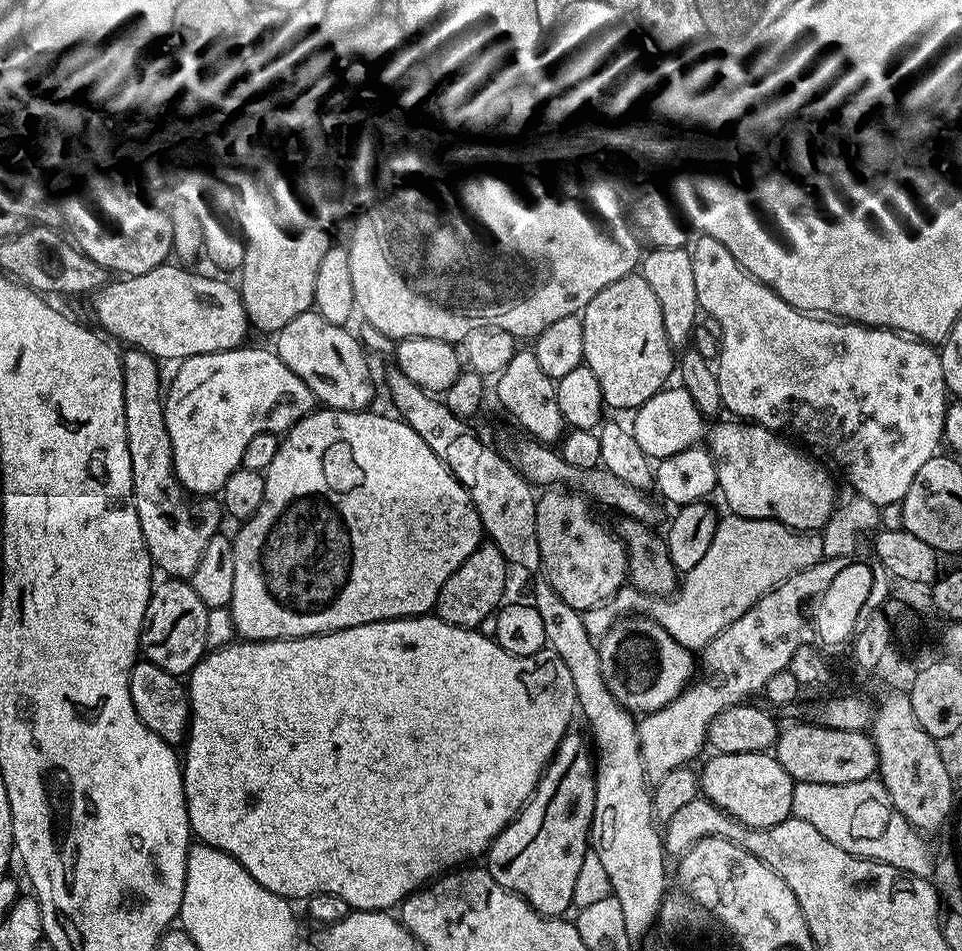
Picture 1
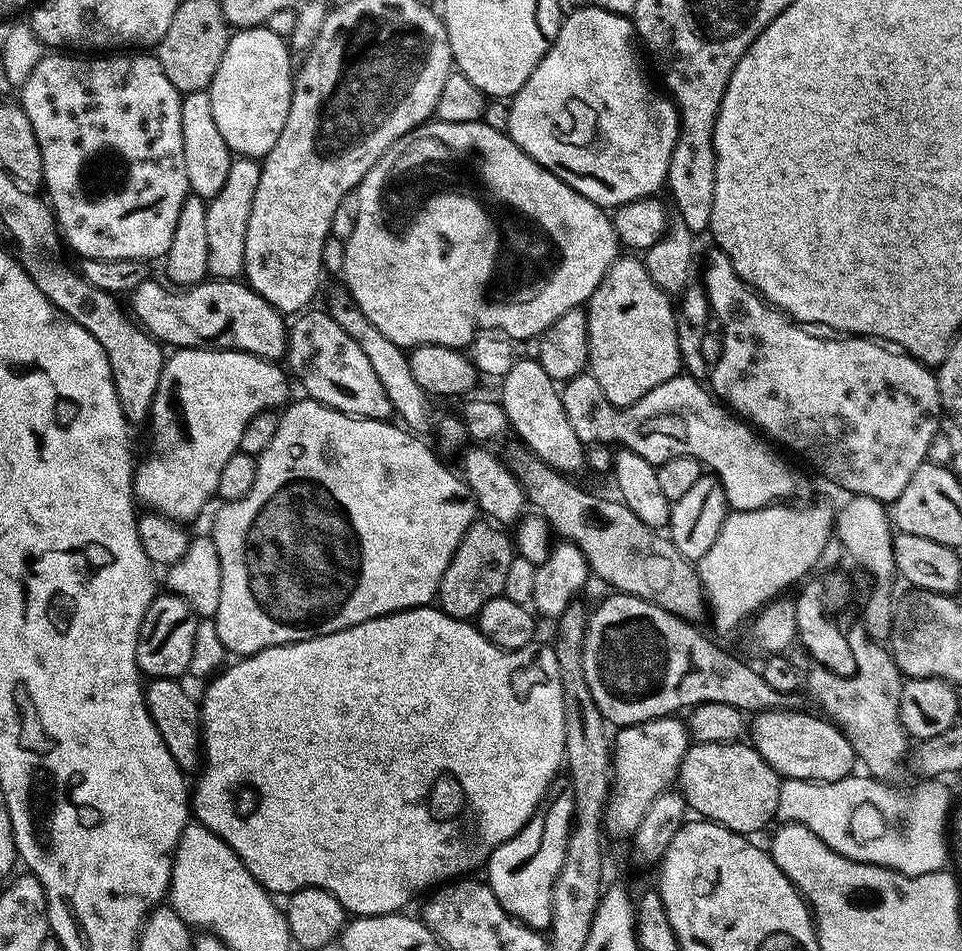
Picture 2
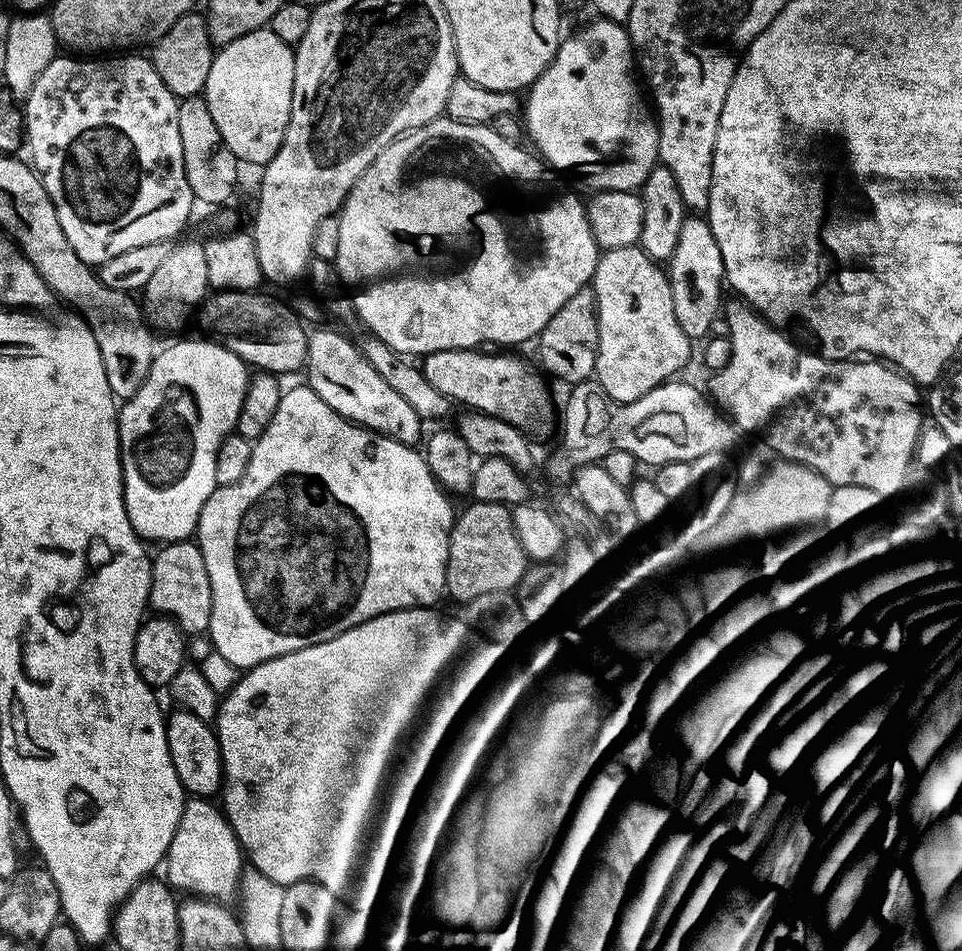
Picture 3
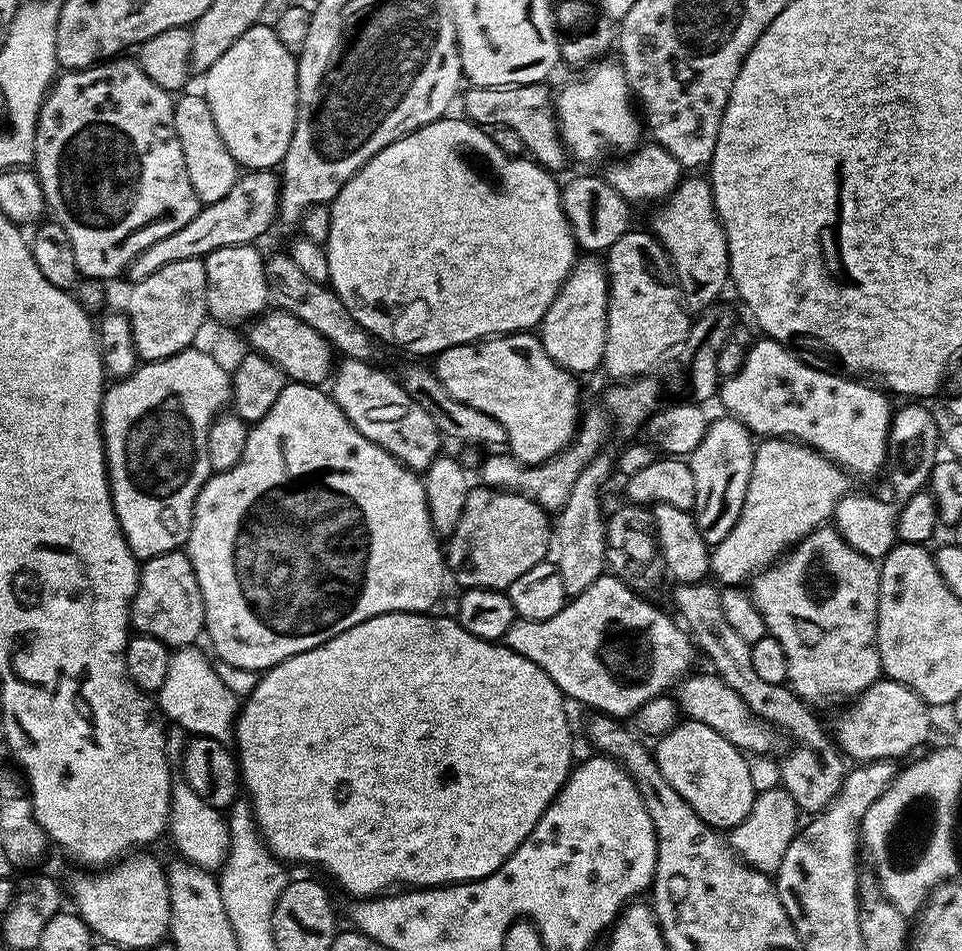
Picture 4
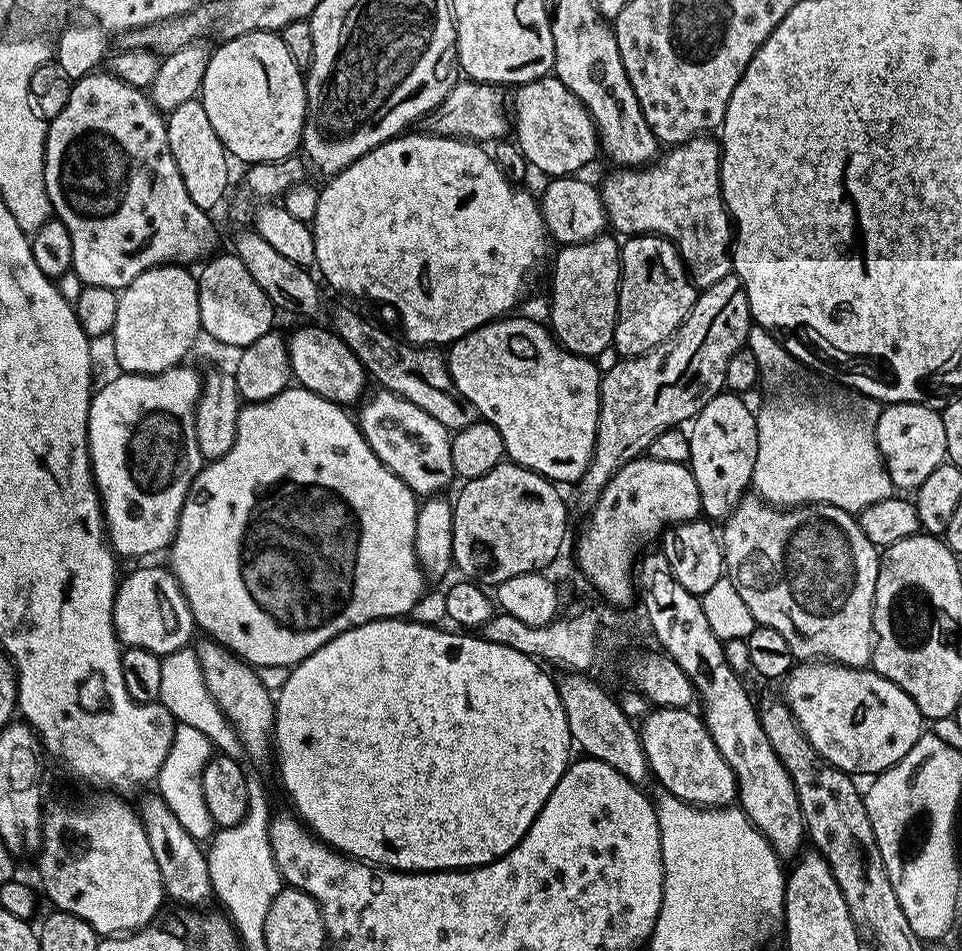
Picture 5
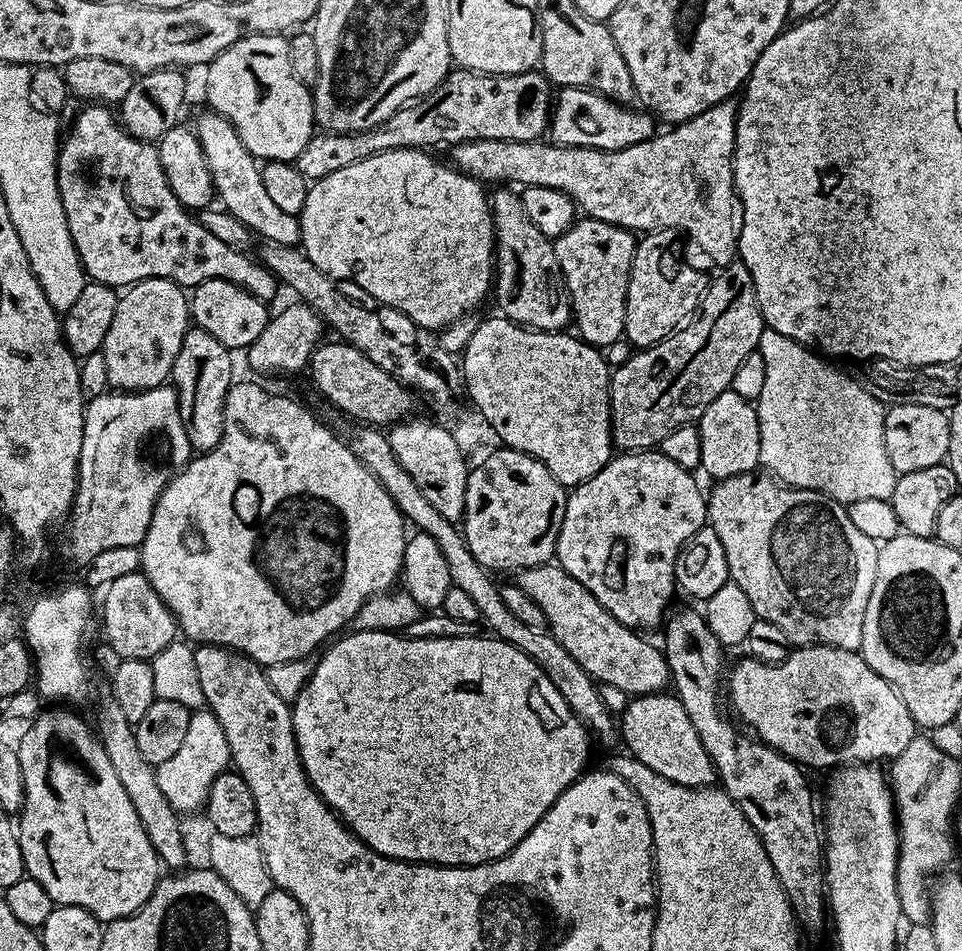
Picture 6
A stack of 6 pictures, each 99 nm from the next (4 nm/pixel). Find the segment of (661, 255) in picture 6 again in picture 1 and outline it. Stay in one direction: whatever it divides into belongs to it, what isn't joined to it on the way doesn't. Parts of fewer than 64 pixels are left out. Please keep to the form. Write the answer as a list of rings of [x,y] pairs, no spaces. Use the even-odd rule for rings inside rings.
[[[629,278],[610,282],[606,290],[598,290],[592,302],[584,307],[584,364],[594,370],[594,378],[598,378],[600,393],[605,405],[612,408],[629,408],[635,410],[643,401],[654,398],[656,392],[666,387],[664,376],[673,375],[674,350],[664,339],[662,330],[662,306],[656,304],[654,290],[646,286],[639,278]]]

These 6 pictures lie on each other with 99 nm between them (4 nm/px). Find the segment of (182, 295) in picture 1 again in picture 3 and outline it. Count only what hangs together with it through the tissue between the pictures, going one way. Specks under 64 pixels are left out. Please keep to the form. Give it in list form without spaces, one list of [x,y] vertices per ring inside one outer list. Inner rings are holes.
[[[256,290],[251,292],[216,292],[211,299],[200,305],[198,320],[200,316],[201,326],[212,327],[217,332],[215,335],[218,337],[219,343],[242,357],[245,364],[253,369],[273,374],[296,372],[299,368],[301,371],[308,362],[308,332],[305,321],[301,320],[289,305],[287,308],[282,301],[271,300],[268,296],[259,296],[260,294]]]

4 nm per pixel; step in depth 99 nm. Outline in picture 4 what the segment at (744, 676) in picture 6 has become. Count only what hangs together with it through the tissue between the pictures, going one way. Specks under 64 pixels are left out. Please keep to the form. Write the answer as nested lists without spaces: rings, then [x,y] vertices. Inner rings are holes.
[[[887,678],[874,681],[849,704],[852,705],[836,720],[834,740],[849,761],[856,760],[852,762],[899,761],[899,756],[914,751],[934,728],[924,699],[914,694],[914,690]]]

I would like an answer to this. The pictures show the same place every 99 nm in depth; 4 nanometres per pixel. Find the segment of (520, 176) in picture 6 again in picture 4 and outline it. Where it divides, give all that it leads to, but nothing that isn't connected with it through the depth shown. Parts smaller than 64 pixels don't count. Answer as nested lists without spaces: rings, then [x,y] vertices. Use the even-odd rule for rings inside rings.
[[[700,174],[689,176],[692,176],[689,180],[688,177],[681,179],[680,185],[672,191],[671,197],[655,209],[657,212],[652,216],[650,228],[667,256],[672,260],[674,279],[680,289],[680,298],[684,301],[685,309],[689,313],[699,314],[713,307],[719,301],[716,299],[723,294],[724,287],[729,287],[728,239],[724,233],[722,222],[716,213],[711,183],[705,177],[703,180]]]

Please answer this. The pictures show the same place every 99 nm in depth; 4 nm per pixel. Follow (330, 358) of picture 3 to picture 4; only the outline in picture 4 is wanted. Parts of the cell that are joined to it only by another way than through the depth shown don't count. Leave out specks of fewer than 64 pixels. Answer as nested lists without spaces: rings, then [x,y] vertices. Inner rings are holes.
[[[341,359],[330,377],[330,395],[366,439],[382,446],[382,450],[413,472],[423,473],[441,455],[440,427],[422,406],[418,406],[418,402],[414,402],[414,398],[410,398],[410,394],[404,392],[404,385],[395,375],[387,376],[376,366],[366,360]]]

